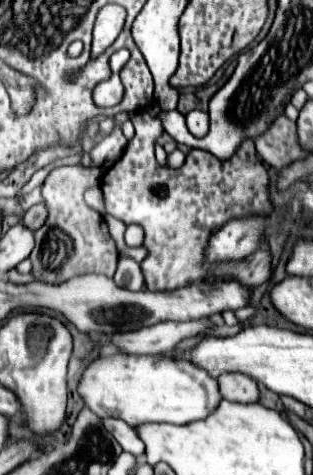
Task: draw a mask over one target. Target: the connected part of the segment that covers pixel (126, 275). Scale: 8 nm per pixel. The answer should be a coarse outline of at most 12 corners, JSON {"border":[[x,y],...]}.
{"border":[[129,256],[119,258],[113,280],[127,290],[143,288],[143,272]]}

